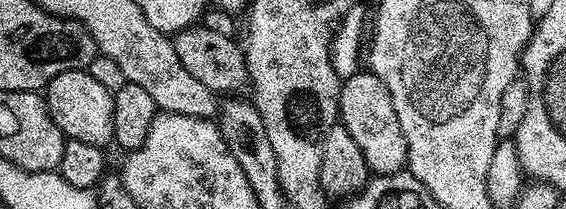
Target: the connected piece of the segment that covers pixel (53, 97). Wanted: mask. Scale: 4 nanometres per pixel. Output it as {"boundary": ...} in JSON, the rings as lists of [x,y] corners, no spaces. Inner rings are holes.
{"boundary":[[[65,70],[61,74],[57,74],[57,78],[53,78],[46,86],[45,99],[53,122],[63,132],[67,140],[93,142],[93,146],[101,149],[106,149],[107,143],[110,145],[114,141],[113,102],[115,97],[112,92],[105,90],[105,86],[101,86],[101,82],[97,82],[93,78],[93,74],[89,74],[85,70]]]}

